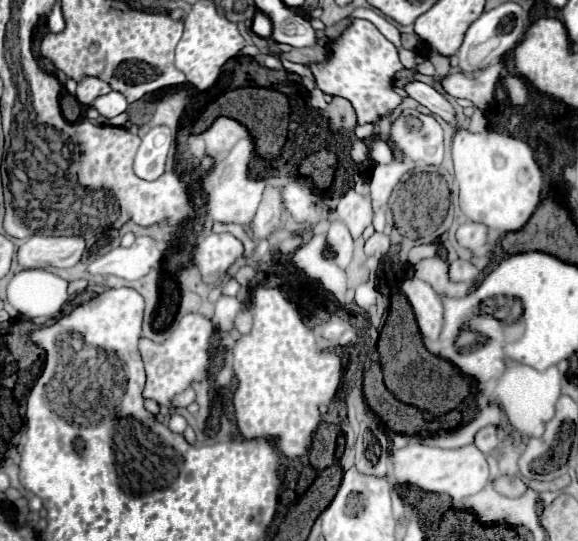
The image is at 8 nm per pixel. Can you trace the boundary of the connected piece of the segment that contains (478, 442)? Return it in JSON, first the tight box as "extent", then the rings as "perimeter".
{"extent":[475,426,499,454],"perimeter":[[[485,426],[475,436],[475,446],[481,448],[481,452],[485,452],[485,454],[493,452],[497,448],[497,444],[499,444],[499,436],[497,436],[495,426]]]}

